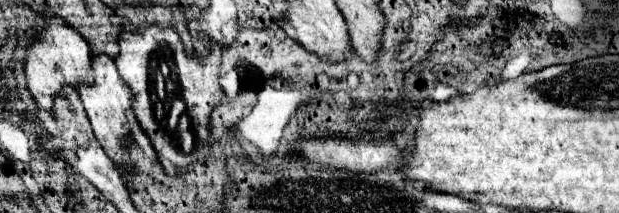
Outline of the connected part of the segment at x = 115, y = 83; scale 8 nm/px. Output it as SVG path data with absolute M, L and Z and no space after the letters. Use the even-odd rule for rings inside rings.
M93 56L91 58L91 70L95 76L95 84L81 86L81 102L85 106L85 112L89 116L89 122L93 126L93 132L97 140L101 142L107 156L115 162L115 166L125 168L129 172L135 172L131 166L131 160L125 152L125 146L129 144L129 136L133 134L133 124L127 118L127 110L131 110L131 98L129 98L129 86L121 82L121 76L117 74L115 62L109 56Z

